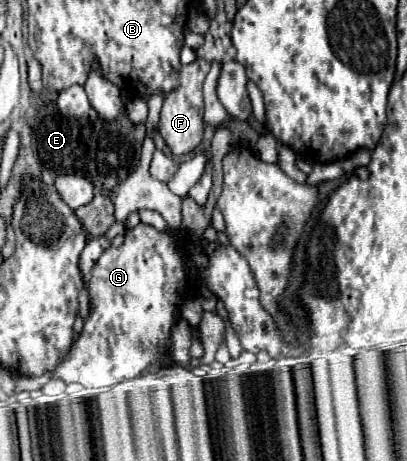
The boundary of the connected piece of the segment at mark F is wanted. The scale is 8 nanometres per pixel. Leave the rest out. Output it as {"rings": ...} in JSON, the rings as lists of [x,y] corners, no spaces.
{"rings":[[[200,57],[196,61],[192,61],[190,65],[184,65],[180,69],[180,87],[170,91],[164,99],[158,129],[174,155],[186,155],[186,153],[194,151],[202,141],[202,135],[204,135],[202,83],[204,83],[204,77],[208,71],[210,71],[210,63],[206,59],[200,59]]]}

